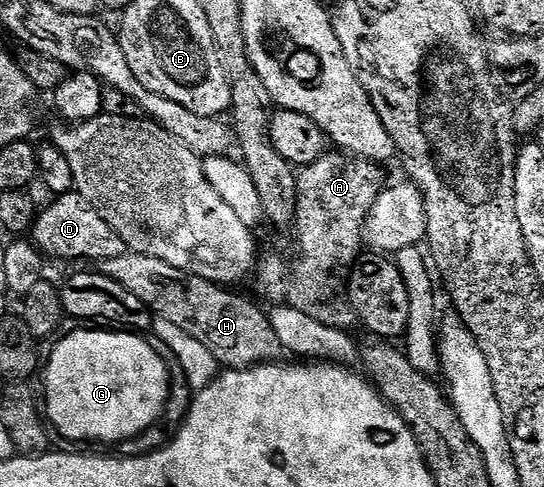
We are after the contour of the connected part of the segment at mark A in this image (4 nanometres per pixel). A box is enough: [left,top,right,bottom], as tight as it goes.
[256,153,383,332]

